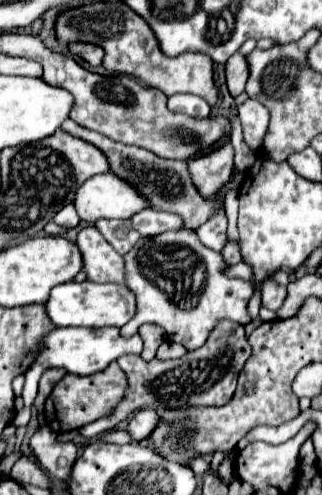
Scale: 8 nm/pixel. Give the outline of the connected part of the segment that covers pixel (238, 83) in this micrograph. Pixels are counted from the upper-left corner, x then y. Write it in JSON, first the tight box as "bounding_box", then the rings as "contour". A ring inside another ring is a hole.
{"bounding_box":[226,52,248,96],"contour":[[[236,52],[226,62],[226,84],[228,84],[230,94],[232,96],[238,96],[240,92],[244,92],[246,80],[248,80],[248,64],[246,64],[246,58]]]}

